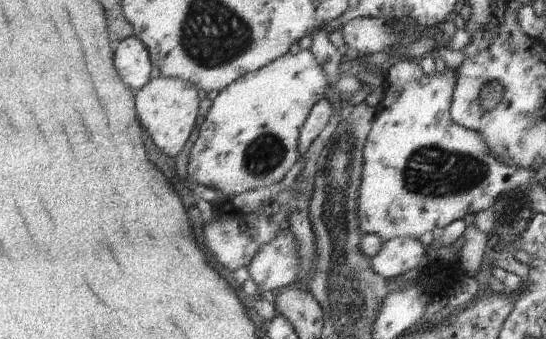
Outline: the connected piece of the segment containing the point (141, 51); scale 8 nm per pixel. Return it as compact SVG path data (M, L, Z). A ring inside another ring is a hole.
M136 35L118 42L117 71L135 91L142 90L155 76L152 55Z

